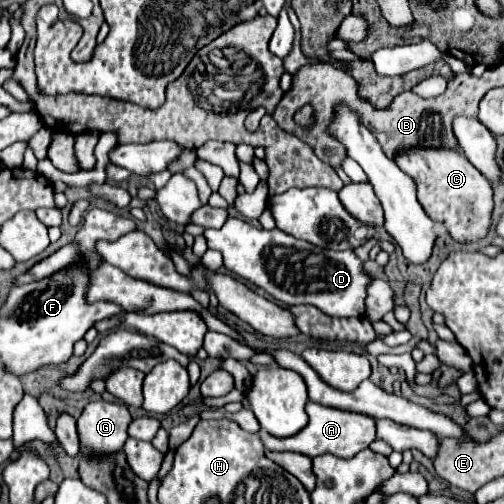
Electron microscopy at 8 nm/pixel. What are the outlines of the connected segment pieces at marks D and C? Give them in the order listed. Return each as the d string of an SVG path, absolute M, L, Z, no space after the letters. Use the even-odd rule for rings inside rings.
M230 217L218 231L206 229L204 237L210 249L222 253L228 271L268 291L276 301L288 307L314 305L328 317L364 317L366 287L374 277L364 271L364 265L354 251L318 249L300 239L294 239L292 243L292 237L278 229L258 231L250 223L234 217ZM286 251L294 251L294 257L280 257Z
M408 147L406 151L398 151L394 161L414 179L418 187L418 201L422 203L424 211L434 221L442 221L452 239L460 243L472 243L486 237L490 229L490 213L494 207L492 187L464 155L454 149Z

